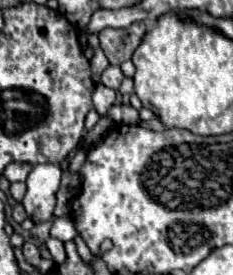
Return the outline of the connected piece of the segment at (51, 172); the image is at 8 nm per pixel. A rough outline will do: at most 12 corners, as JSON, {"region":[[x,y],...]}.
{"region":[[35,165],[21,201],[39,223],[53,217],[61,167]]}

